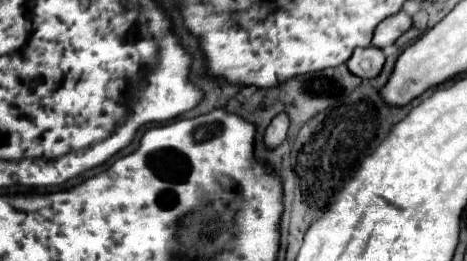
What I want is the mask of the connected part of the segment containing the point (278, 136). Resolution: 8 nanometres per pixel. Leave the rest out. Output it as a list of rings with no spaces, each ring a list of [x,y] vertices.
[[[279,113],[271,125],[267,127],[265,131],[265,145],[267,147],[277,147],[285,141],[285,135],[287,135],[287,129],[289,129],[289,115],[287,113]]]

